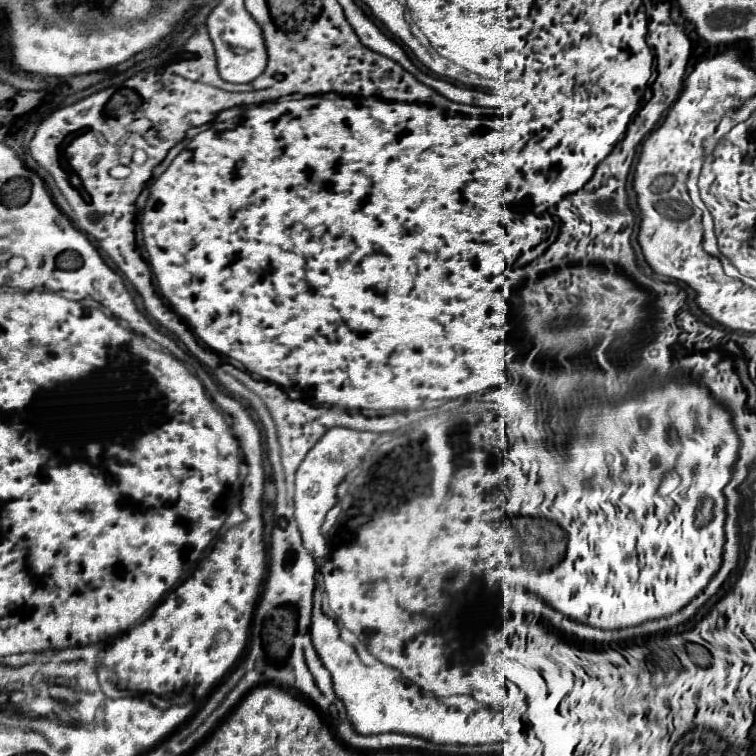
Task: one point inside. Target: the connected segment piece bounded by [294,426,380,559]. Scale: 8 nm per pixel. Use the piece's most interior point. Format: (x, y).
(315, 494)

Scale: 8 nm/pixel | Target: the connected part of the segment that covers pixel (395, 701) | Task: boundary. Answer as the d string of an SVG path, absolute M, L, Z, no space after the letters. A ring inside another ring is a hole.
M316 586L313 594L312 644L322 660L322 664L332 674L334 690L338 698L344 702L350 722L354 724L358 734L384 734L384 732L402 732L412 736L422 736L434 744L483 745L502 742L507 736L501 735L501 721L494 721L500 709L486 708L482 716L482 704L472 712L462 712L446 706L442 700L434 700L434 696L422 696L414 684L404 684L394 672L394 668L386 668L380 662L366 666L356 650L340 638L338 624L324 614L320 606L320 586ZM492 710L495 710L494 712ZM474 734L474 740L472 736ZM482 734L482 740L480 740Z

